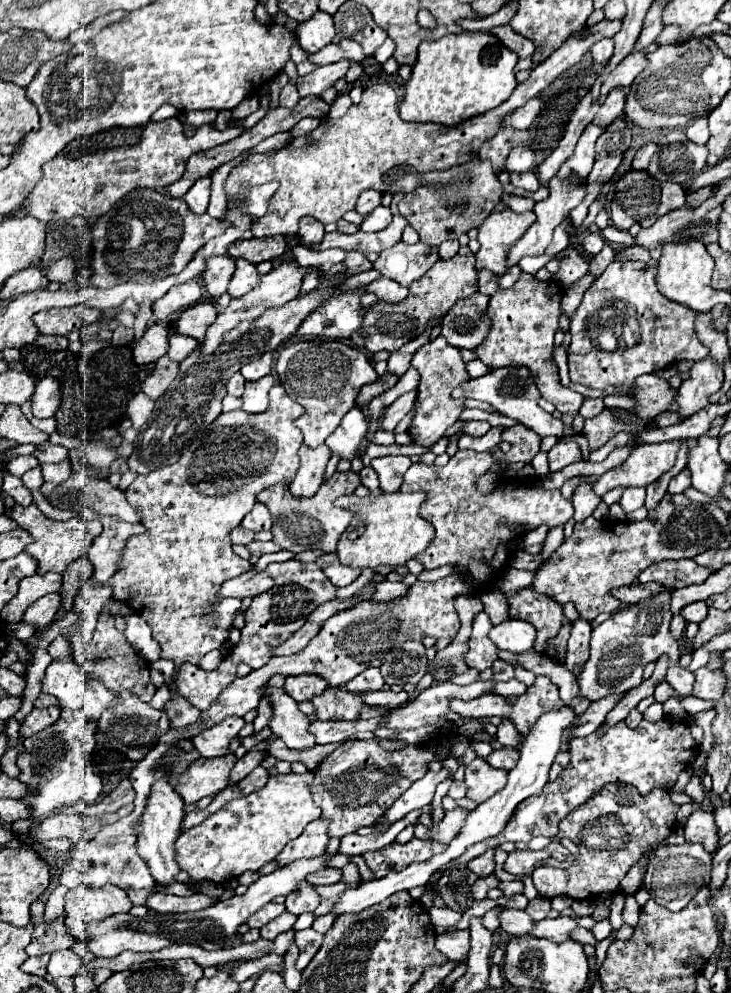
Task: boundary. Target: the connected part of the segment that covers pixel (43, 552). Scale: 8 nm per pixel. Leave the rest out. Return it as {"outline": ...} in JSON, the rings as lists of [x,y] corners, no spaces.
{"outline":[[[30,504],[28,508],[14,506],[10,516],[14,518],[14,514],[16,514],[16,522],[24,530],[28,530],[30,536],[34,538],[34,542],[26,546],[26,552],[38,560],[38,572],[42,572],[42,574],[46,574],[46,572],[62,572],[70,562],[84,556],[90,550],[90,544],[94,542],[94,536],[98,536],[102,532],[100,520],[84,522],[80,516],[74,516],[74,518],[66,520],[66,522],[54,522],[54,520],[48,520],[34,504]]]}

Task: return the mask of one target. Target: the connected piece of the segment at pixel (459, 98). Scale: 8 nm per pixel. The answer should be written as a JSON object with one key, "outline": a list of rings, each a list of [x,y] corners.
{"outline":[[[460,32],[448,34],[440,40],[422,42],[412,76],[406,82],[400,118],[406,122],[456,126],[472,116],[484,114],[500,106],[514,92],[516,62],[518,56],[490,32]]]}

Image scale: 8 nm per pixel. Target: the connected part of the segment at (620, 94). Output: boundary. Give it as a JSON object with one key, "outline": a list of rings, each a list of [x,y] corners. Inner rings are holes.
{"outline":[[[622,88],[612,90],[612,92],[608,94],[608,98],[604,100],[604,104],[600,106],[600,110],[598,110],[594,122],[596,122],[596,124],[606,124],[606,126],[612,124],[616,118],[622,116],[624,102],[626,102],[626,94],[624,94],[624,90],[622,90]]]}

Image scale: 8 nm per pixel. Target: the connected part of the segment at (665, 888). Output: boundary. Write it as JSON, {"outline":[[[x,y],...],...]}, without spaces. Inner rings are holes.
{"outline":[[[682,844],[682,846],[658,846],[654,856],[648,862],[648,872],[644,878],[644,888],[660,906],[680,912],[694,894],[710,882],[712,856],[700,844]]]}

